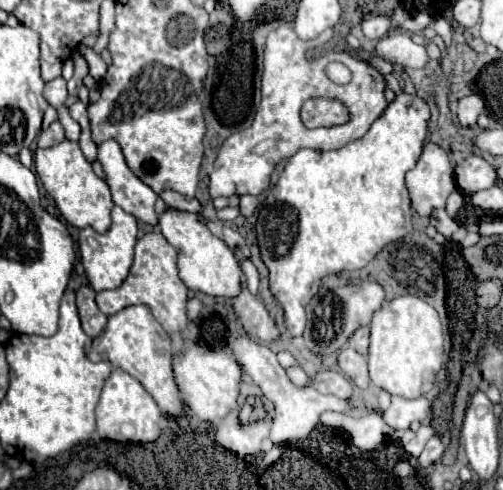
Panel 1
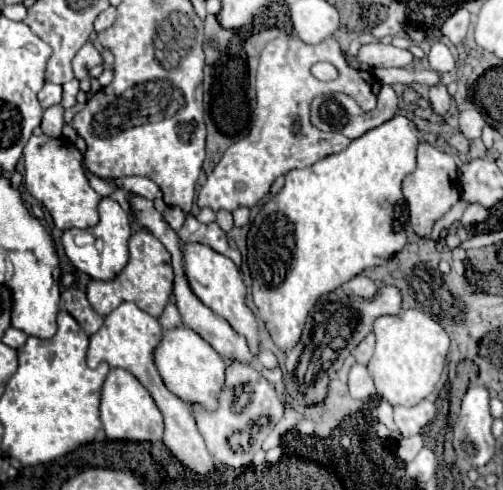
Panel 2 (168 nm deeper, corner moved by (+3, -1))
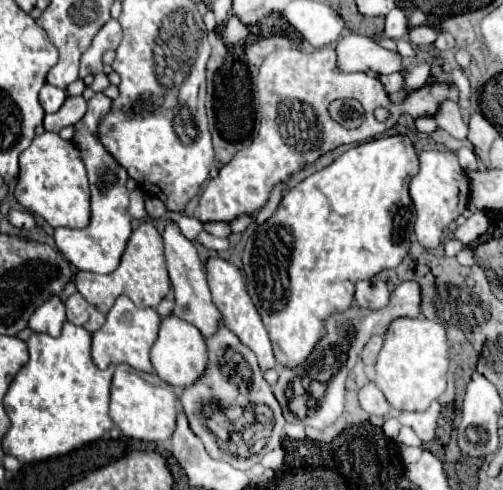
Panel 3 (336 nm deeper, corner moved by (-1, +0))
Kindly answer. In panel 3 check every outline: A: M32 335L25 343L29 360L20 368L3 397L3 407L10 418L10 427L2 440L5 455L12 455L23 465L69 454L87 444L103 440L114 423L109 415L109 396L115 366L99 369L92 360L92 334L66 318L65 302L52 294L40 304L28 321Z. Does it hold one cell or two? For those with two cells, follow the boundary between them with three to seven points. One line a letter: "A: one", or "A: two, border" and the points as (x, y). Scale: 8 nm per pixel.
A: two, border (67, 320), (62, 324), (57, 336), (52, 336), (45, 332), (33, 333)

